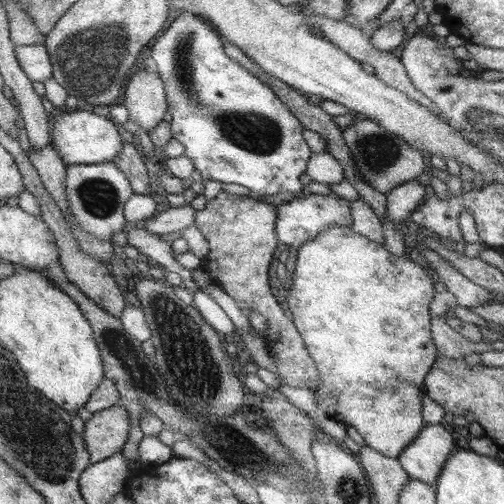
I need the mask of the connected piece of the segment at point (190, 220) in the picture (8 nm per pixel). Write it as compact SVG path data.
M191 205L170 207L166 211L156 213L139 227L154 235L168 235L172 232L182 232L182 229L196 225L197 210Z

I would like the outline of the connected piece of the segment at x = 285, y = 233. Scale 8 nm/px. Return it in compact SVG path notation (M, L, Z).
M302 194L296 196L286 204L282 204L277 210L277 233L281 242L288 246L295 246L297 249L312 237L318 237L322 230L330 226L353 227L352 204L348 198L336 196L324 196L322 194Z

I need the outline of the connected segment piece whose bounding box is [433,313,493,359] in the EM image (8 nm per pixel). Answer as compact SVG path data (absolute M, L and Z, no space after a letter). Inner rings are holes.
M434 317L433 337L436 339L437 357L448 357L448 359L460 359L469 354L472 350L475 352L490 352L492 345L486 342L474 343L452 329L444 317Z

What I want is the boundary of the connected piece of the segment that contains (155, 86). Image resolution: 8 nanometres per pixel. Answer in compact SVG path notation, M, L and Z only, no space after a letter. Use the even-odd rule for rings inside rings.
M152 66L138 72L126 86L124 106L129 112L129 121L150 132L166 114L165 87Z

